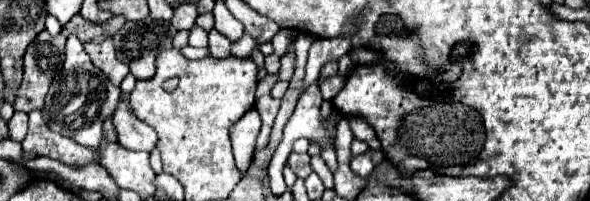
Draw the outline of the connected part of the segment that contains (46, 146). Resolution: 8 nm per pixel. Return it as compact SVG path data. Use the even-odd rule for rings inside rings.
M40 110L30 112L30 128L22 142L24 152L36 152L38 156L48 156L52 160L60 160L70 166L82 166L90 162L98 162L98 150L76 144L70 138L64 138L52 130L48 130Z

